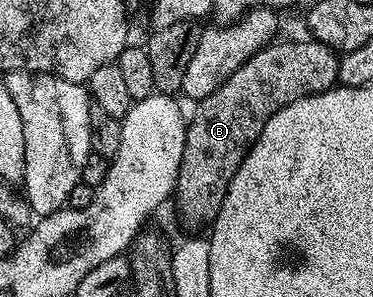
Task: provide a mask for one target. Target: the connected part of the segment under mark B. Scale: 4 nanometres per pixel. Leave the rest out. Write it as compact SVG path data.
M275 41L270 46L260 49L228 77L220 89L216 89L208 97L197 100L194 116L189 116L184 141L184 157L180 161L180 173L174 186L173 202L178 202L178 215L190 227L202 227L213 224L220 213L220 205L224 205L224 197L228 193L228 185L236 173L236 169L244 161L244 157L252 149L252 145L260 137L264 125L284 105L296 101L300 97L315 95L321 91L329 91L338 83L339 52L328 45L317 41L310 43L281 43Z

